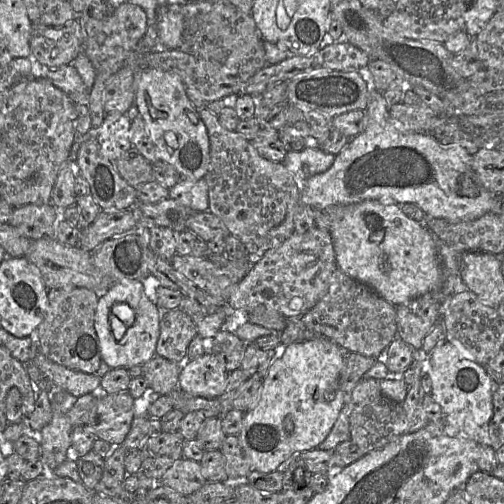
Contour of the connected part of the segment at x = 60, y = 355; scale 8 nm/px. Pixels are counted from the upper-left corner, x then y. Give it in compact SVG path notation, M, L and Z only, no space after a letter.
M88 288L49 289L47 313L34 333L34 342L39 352L69 369L94 374L102 360L95 328L100 295Z

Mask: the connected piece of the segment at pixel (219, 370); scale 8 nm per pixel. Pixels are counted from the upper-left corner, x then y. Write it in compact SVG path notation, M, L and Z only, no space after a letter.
M212 353L186 360L180 369L178 388L187 395L217 398L226 387L228 372L224 363Z

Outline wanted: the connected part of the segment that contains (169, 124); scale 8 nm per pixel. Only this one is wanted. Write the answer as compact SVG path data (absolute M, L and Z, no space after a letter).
M150 70L140 78L132 107L132 142L148 161L166 161L173 165L182 179L199 180L204 178L210 163L210 144L205 124L187 95L187 88L181 76L173 70Z

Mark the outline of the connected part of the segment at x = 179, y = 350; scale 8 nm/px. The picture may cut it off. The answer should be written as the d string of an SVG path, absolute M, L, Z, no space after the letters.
M162 311L156 355L178 363L186 357L188 346L196 335L196 322L184 311Z

